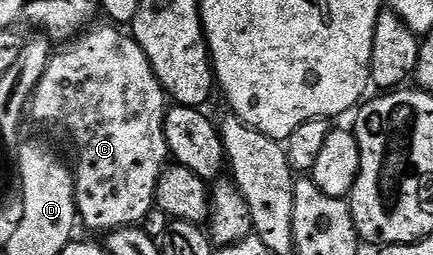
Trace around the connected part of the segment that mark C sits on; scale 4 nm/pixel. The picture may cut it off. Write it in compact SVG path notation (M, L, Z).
M98 24L88 31L72 38L64 47L58 48L49 58L49 66L42 77L36 92L33 95L31 104L31 117L34 117L41 125L50 125L53 129L65 133L67 140L73 144L73 153L77 156L75 164L75 180L77 182L77 215L82 226L94 229L100 235L108 235L114 229L131 229L140 226L141 221L149 217L149 212L154 212L157 185L160 182L162 173L170 164L169 148L167 147L167 135L165 134L165 115L167 112L167 94L165 88L159 83L147 55L143 55L143 47L128 32L114 27L112 24Z

